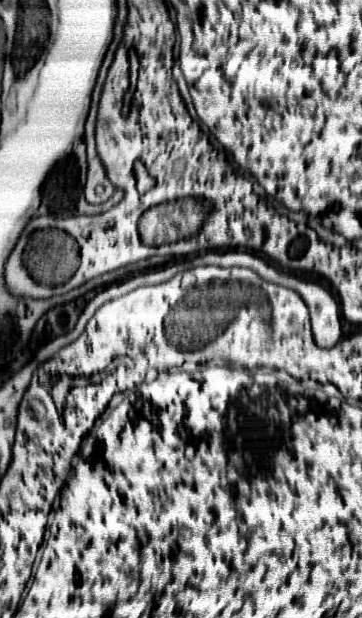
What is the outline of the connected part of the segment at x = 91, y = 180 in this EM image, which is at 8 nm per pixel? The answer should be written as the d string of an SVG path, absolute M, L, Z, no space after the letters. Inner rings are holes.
M96 87L94 97L92 97L92 107L88 113L88 121L86 121L86 145L88 145L88 181L86 181L86 199L94 205L104 203L112 197L114 193L114 185L110 183L106 169L102 165L102 161L98 159L98 151L96 151L96 141L94 141L94 127L96 127L96 111L98 111L98 97L100 91Z

